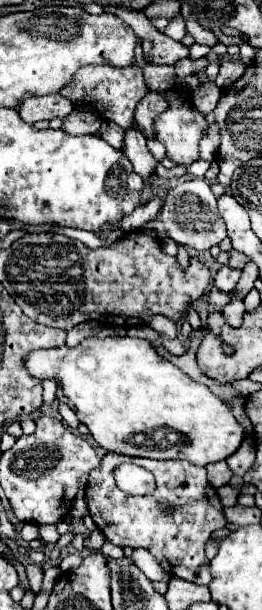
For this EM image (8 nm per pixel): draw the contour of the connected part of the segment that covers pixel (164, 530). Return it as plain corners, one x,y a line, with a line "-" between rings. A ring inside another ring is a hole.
108,452
100,460
100,466
90,472
88,486
86,486
86,502
88,502
88,510
90,510
92,520
96,522
96,526
104,534
104,538
108,542
112,542
114,546
134,548
134,550
146,548
148,552
152,552
152,556
158,560
158,564
164,568
166,574
194,582
194,584
210,584
212,582
210,566
208,566
210,560
204,556
204,546
216,530
222,530
226,526
226,518
224,518
224,508
222,508
222,502
220,502
216,490
206,480
206,468
192,466
190,462
184,462
184,460
130,458
130,456
-
122,462
133,463
150,470
156,478
155,491
152,494
146,494
146,496
134,496
134,494
122,492
114,482
114,476
112,476
116,466
122,464
-
158,504
170,504
176,510
172,510
172,514
162,514
158,510

